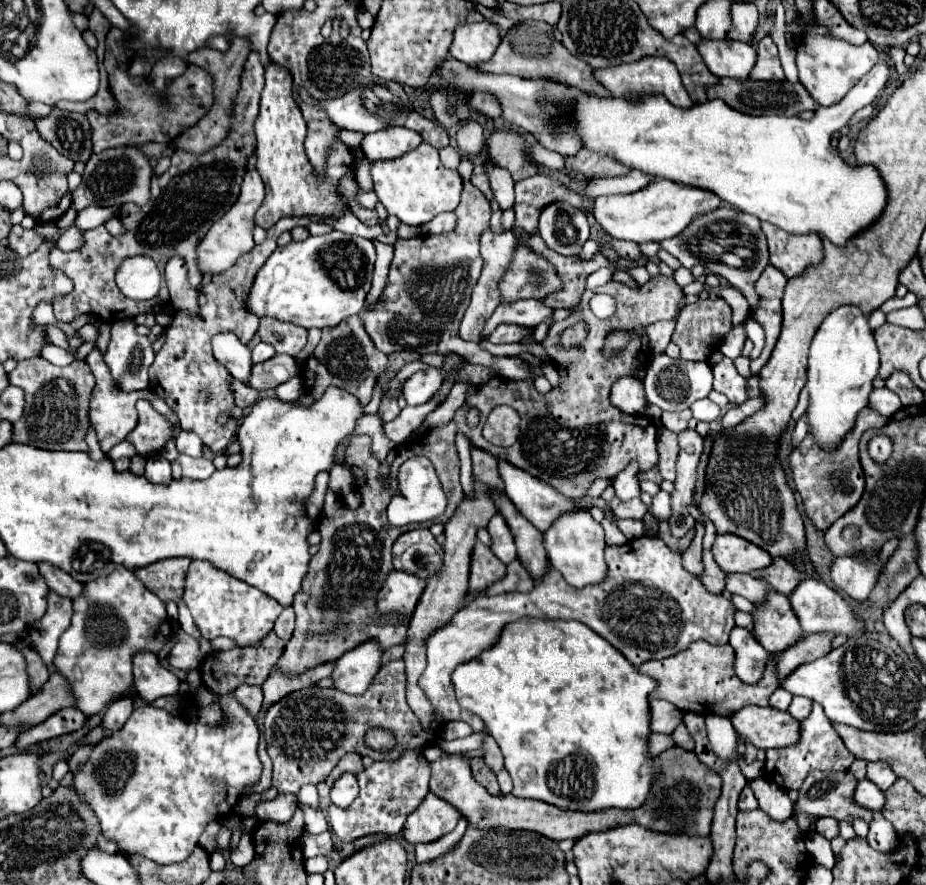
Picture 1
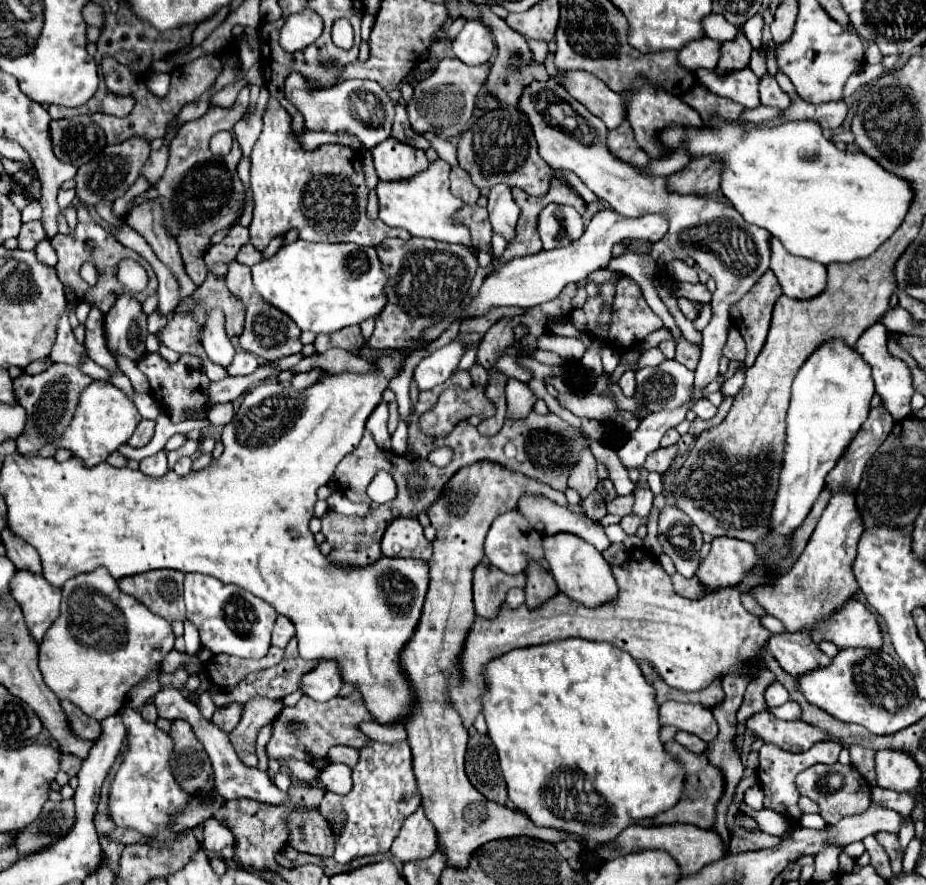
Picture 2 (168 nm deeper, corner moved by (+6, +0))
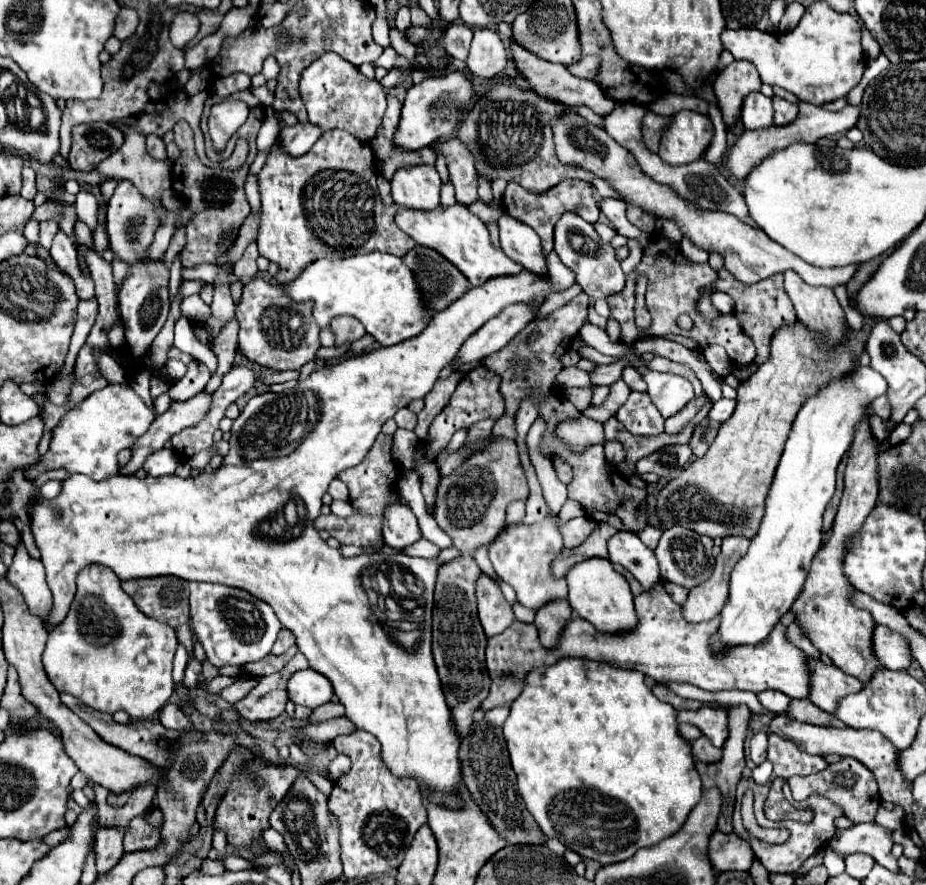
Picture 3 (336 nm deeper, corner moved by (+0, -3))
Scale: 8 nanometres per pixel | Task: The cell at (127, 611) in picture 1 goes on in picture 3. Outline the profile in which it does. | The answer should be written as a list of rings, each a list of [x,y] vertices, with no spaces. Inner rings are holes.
[[[90,565],[82,569],[76,577],[76,585],[76,599],[66,619],[54,629],[50,629],[48,635],[48,643],[42,657],[48,679],[60,693],[70,693],[92,709],[110,715],[116,711],[126,711],[132,719],[152,717],[166,705],[166,701],[174,693],[172,659],[178,647],[174,629],[140,613],[134,601],[122,591],[120,579],[112,573],[112,569],[104,565]]]

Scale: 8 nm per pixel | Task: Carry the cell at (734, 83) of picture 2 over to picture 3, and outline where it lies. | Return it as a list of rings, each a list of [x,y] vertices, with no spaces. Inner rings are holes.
[[[750,93],[742,107],[742,123],[744,129],[766,129],[774,123],[774,107],[772,99],[762,93]]]

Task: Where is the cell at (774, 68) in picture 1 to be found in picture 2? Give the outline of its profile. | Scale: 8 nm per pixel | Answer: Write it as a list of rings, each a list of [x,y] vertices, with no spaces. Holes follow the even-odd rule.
[[[768,72],[760,78],[760,102],[764,106],[774,106],[780,110],[786,110],[790,106],[788,94],[778,86],[776,78]]]

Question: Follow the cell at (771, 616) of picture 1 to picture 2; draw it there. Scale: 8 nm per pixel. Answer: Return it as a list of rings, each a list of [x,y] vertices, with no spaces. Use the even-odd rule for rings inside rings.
[[[806,630],[772,634],[766,648],[778,660],[778,664],[794,678],[818,666],[830,664],[830,658],[818,648],[818,644]]]

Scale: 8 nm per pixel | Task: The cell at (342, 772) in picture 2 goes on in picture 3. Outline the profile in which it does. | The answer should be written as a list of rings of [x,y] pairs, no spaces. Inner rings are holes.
[[[338,755],[336,759],[332,759],[330,761],[330,769],[328,769],[328,773],[334,777],[334,781],[338,781],[344,773],[348,773],[350,771],[350,759],[346,757],[346,755]]]

